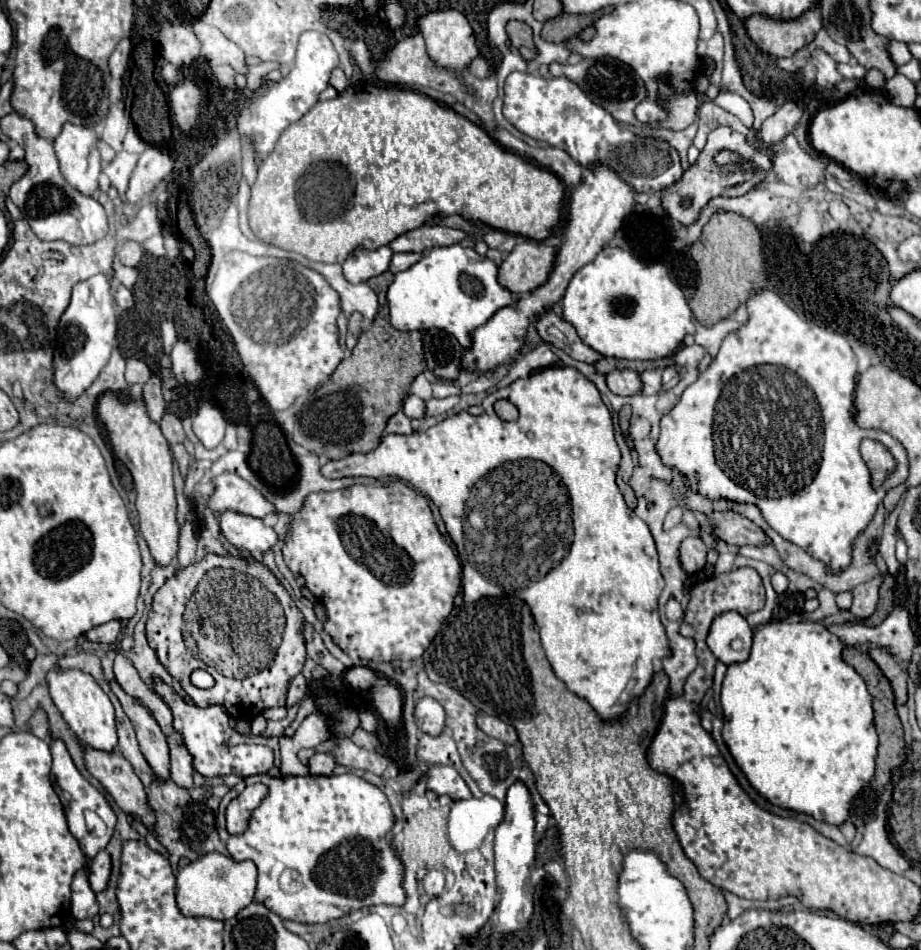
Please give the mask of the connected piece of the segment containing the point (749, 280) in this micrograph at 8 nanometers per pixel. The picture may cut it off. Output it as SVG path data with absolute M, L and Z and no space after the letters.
M726 210L714 212L704 226L700 238L686 250L698 266L698 284L694 286L688 304L694 312L694 318L704 326L712 326L714 322L732 314L754 294L754 288L768 286L766 274L762 270L760 230L752 220L744 218L742 214Z

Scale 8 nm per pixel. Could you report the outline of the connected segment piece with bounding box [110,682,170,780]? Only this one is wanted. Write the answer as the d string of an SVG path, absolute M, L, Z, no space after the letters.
M110 682L110 686L118 696L126 716L134 724L140 750L146 756L150 768L154 768L154 776L158 776L158 780L170 780L170 750L166 748L166 736L158 728L158 722L148 714L144 706L134 704L132 696L128 696L116 682Z

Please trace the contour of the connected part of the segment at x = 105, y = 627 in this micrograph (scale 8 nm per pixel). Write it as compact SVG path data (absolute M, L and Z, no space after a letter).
M112 620L110 624L102 624L98 628L88 630L86 632L86 638L88 640L94 640L94 642L100 642L100 640L102 642L114 642L116 636L118 636L118 632L120 632L120 626L122 626L120 620Z

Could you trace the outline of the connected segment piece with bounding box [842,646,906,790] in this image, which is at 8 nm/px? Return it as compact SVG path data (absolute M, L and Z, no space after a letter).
M844 646L842 650L842 658L846 664L850 664L866 682L868 686L868 692L874 696L874 724L876 724L876 730L878 730L878 738L880 738L880 746L878 746L878 756L876 756L876 772L874 772L874 778L872 778L872 786L874 788L884 788L888 782L890 782L890 776L892 776L892 770L896 766L900 766L904 762L904 732L902 732L902 724L898 720L898 714L896 714L896 706L894 706L894 694L892 694L892 688L890 688L890 682L886 680L886 676L882 674L882 670L874 664L874 660L866 654L866 652L860 652L858 648L852 648L852 646Z

